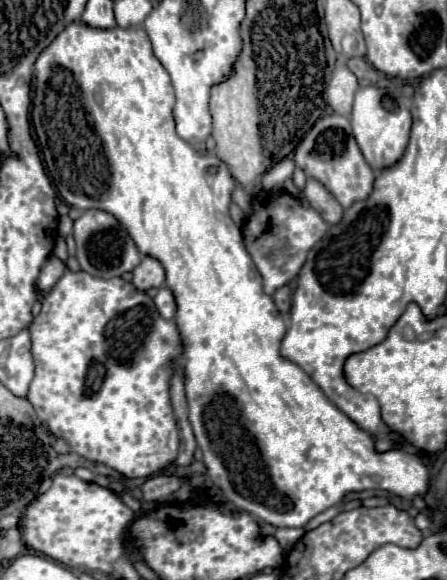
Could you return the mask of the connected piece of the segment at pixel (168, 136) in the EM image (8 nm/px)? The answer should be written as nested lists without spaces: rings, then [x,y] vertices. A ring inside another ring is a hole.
[[[82,21],[70,23],[36,59],[34,63],[34,99],[32,99],[32,127],[38,137],[38,147],[42,151],[48,175],[52,183],[56,185],[60,197],[76,207],[76,209],[104,209],[110,211],[128,231],[128,235],[134,239],[140,253],[146,253],[150,257],[160,259],[160,263],[166,269],[166,285],[174,291],[178,311],[176,311],[176,325],[180,329],[180,337],[184,343],[184,353],[178,359],[178,365],[184,375],[184,387],[186,387],[186,399],[190,409],[190,423],[196,435],[196,441],[202,449],[204,463],[208,467],[208,475],[216,487],[222,489],[224,497],[232,501],[242,511],[248,511],[256,515],[258,519],[274,525],[274,527],[304,527],[312,517],[322,513],[324,509],[340,503],[340,499],[350,491],[364,491],[364,489],[376,489],[376,491],[388,491],[392,495],[398,495],[402,499],[416,499],[424,497],[428,491],[428,469],[418,459],[418,455],[410,455],[408,451],[386,451],[376,453],[372,437],[362,431],[352,419],[348,419],[334,403],[328,401],[328,397],[322,393],[322,389],[294,363],[282,359],[280,355],[280,343],[286,333],[286,325],[282,321],[282,315],[278,313],[272,297],[264,293],[262,289],[262,275],[256,269],[250,253],[244,247],[242,231],[232,223],[228,215],[230,207],[230,193],[234,189],[234,179],[230,179],[230,171],[226,171],[226,165],[216,155],[200,155],[188,141],[180,139],[174,129],[172,119],[172,105],[174,105],[174,89],[170,75],[162,67],[162,63],[154,57],[150,39],[144,29],[96,29]]]

